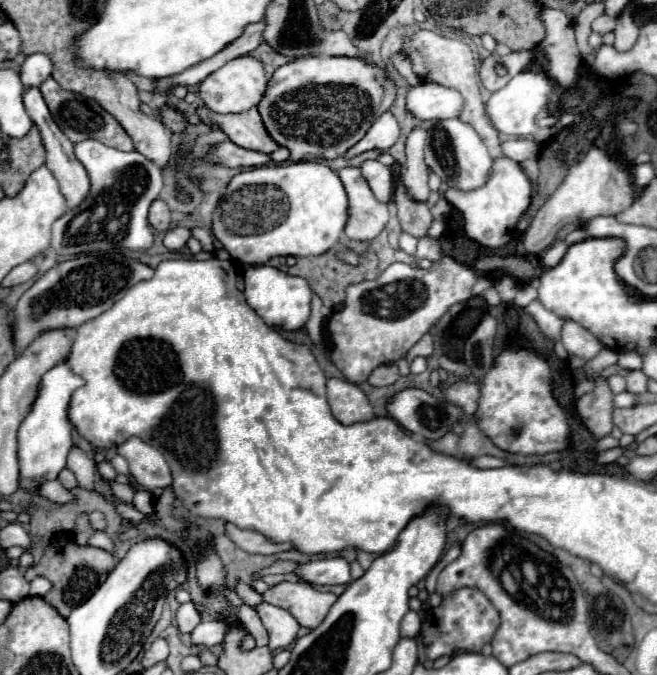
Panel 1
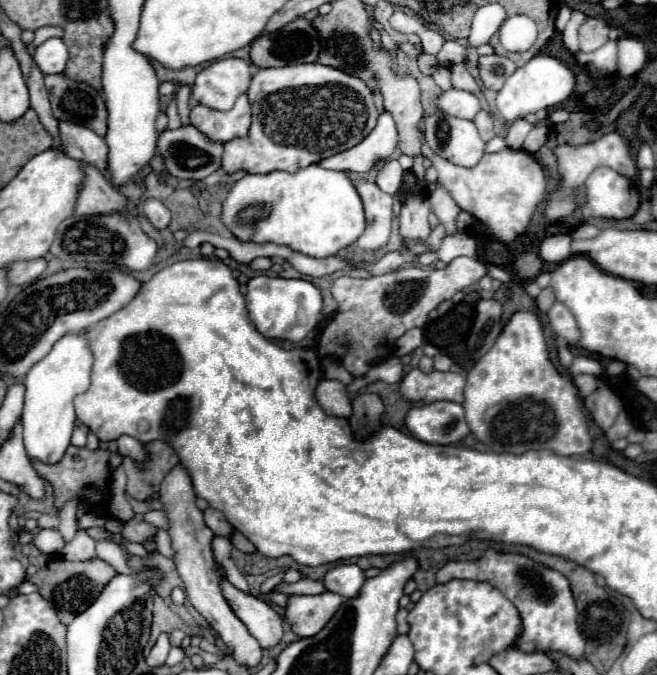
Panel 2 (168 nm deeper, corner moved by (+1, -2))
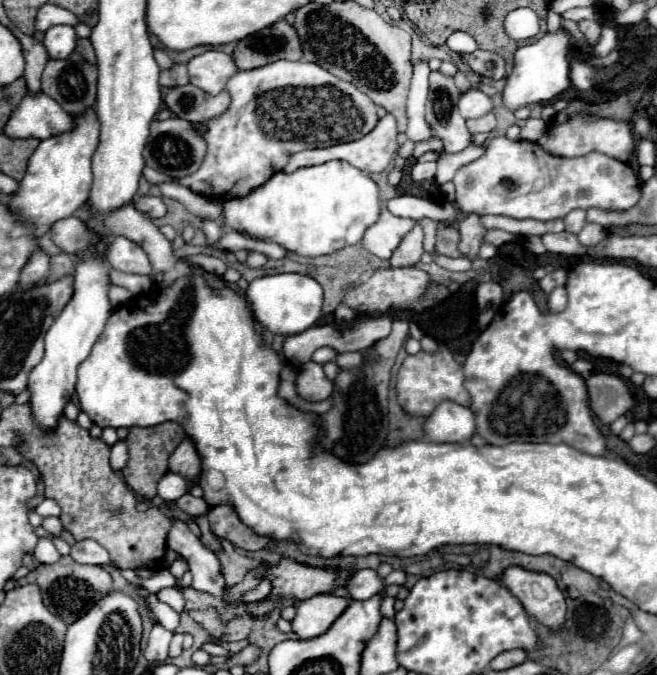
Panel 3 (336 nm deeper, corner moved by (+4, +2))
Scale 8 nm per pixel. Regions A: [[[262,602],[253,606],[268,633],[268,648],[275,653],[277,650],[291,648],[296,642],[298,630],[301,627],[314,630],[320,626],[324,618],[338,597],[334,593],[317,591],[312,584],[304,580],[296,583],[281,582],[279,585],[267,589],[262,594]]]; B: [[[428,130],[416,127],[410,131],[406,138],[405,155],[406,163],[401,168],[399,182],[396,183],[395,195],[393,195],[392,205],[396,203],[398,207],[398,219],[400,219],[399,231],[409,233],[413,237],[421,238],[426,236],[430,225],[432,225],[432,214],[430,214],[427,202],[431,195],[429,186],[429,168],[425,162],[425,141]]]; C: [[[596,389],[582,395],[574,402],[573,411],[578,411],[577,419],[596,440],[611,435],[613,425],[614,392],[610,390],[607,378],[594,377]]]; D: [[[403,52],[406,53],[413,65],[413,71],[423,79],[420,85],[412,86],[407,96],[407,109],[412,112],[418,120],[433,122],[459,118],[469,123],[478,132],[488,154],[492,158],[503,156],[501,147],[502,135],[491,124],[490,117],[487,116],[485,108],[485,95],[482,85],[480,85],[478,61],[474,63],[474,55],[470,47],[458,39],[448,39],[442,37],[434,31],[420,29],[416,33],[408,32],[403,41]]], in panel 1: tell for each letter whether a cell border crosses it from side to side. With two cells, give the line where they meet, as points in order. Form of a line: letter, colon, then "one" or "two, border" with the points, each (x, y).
A: two, border (262, 600), (285, 608), (301, 626)
B: two, border (399, 181), (413, 200), (426, 204)
C: one
D: two, border (423, 81), (428, 80), (454, 88), (464, 101), (462, 110), (458, 115), (459, 117)

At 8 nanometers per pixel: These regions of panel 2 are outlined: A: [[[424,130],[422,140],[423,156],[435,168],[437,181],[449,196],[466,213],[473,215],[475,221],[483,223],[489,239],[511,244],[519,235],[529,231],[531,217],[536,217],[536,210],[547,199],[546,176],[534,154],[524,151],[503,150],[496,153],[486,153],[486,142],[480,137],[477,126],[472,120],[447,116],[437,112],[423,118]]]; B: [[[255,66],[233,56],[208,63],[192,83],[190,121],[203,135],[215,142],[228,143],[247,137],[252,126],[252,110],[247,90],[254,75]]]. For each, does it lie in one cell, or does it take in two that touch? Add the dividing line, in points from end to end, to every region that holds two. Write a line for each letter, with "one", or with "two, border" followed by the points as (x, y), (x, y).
A: two, border (423, 138), (426, 144), (439, 157), (461, 166), (474, 166), (486, 154)
B: two, border (245, 94), (242, 93), (227, 110), (217, 110), (204, 104), (193, 103)

